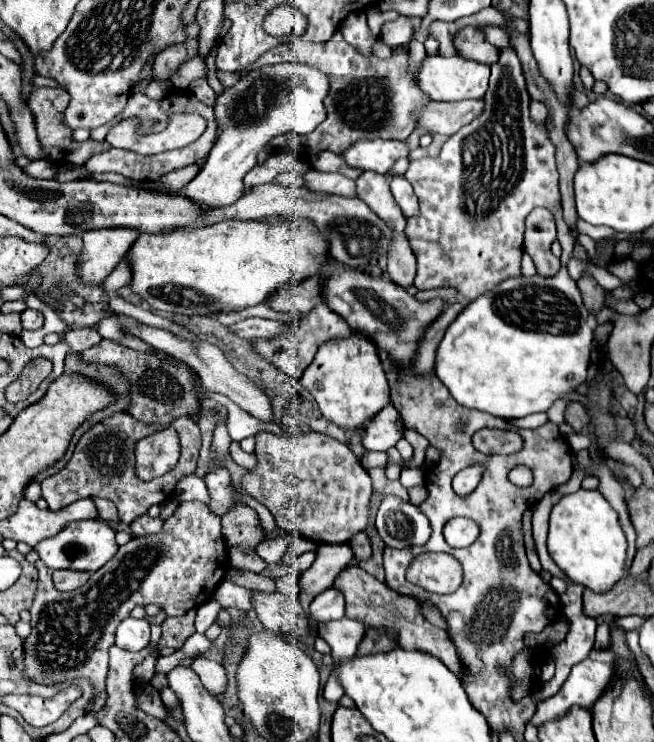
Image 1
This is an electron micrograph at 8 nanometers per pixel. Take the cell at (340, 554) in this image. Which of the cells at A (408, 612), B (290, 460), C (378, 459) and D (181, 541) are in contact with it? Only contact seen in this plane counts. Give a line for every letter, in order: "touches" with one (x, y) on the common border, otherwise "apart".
A: touches (338, 574)
B: touches (333, 543)
C: apart
D: apart

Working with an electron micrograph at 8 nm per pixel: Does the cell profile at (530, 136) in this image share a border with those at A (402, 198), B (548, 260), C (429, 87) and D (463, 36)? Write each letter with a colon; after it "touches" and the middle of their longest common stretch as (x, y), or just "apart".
A: touches (414, 194)
B: touches (525, 222)
C: touches (488, 82)
D: touches (496, 59)

